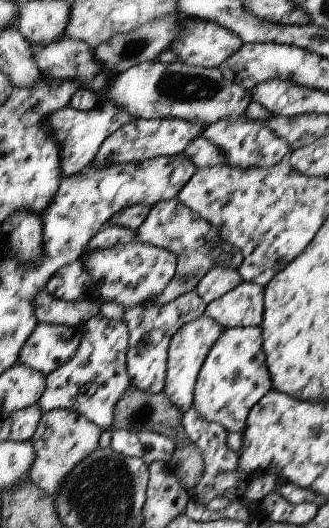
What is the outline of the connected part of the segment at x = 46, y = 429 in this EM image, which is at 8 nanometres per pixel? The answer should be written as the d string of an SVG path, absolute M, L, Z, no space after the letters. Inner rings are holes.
M54 409L42 413L38 428L30 442L36 454L29 470L29 478L47 495L54 496L66 475L99 446L103 428L90 422L72 409Z

